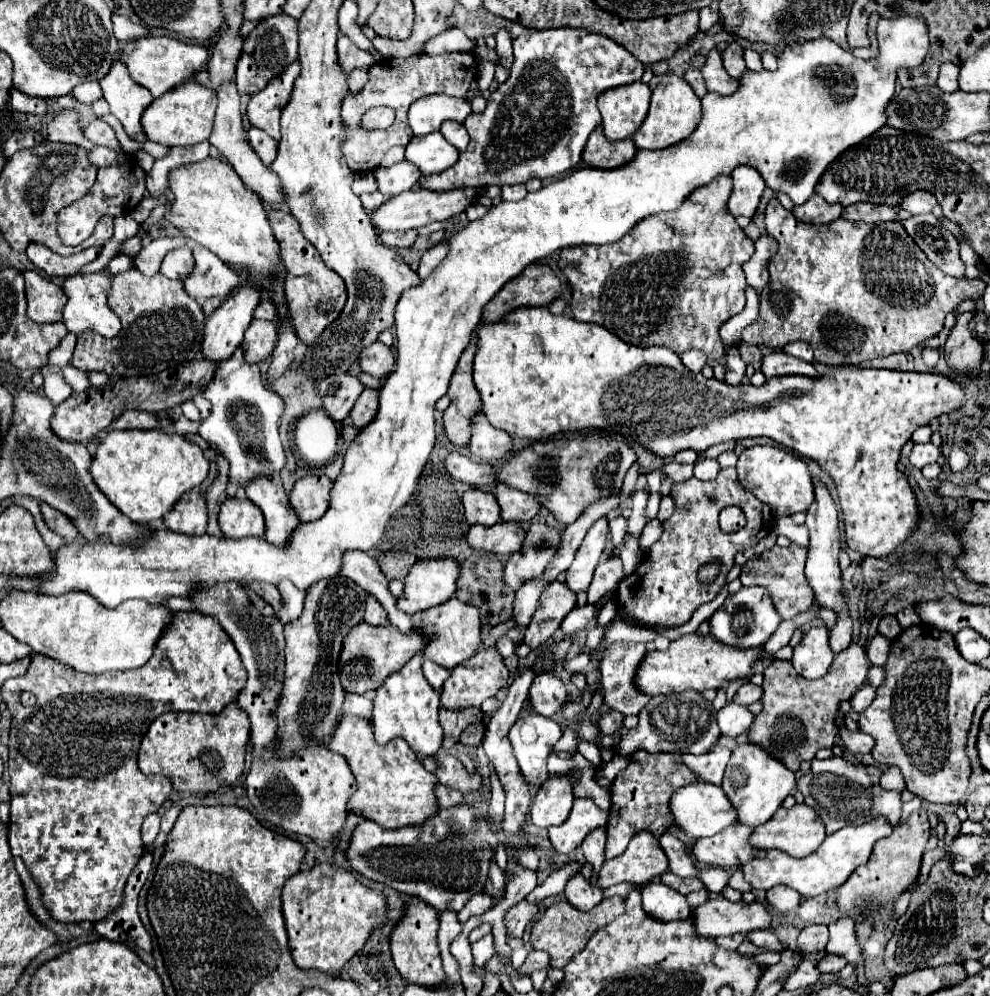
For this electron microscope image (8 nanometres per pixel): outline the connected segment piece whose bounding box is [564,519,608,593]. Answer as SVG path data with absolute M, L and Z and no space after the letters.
M598 519L590 527L590 531L586 533L580 549L576 551L574 563L564 573L564 583L574 593L586 591L590 587L590 583L594 579L594 569L596 569L596 565L600 561L604 545L606 545L606 537L608 537L608 521Z

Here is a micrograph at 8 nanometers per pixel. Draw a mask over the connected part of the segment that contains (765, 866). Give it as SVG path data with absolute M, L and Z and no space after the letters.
M878 815L876 819L872 819L868 823L862 823L858 827L844 827L842 831L828 835L814 853L810 853L808 857L802 857L802 859L790 857L778 849L770 849L764 859L752 859L750 863L746 863L742 867L744 879L754 889L768 891L774 885L786 885L786 887L798 891L802 897L818 897L822 893L838 889L852 875L854 869L858 869L860 865L866 865L874 843L882 837L888 837L890 833L892 833L892 825L886 823L886 819L882 815Z

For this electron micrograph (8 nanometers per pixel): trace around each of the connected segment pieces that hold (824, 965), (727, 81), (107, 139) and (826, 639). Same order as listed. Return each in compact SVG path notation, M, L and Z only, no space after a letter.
M826 955L826 959L818 963L818 969L822 973L840 973L844 965L846 965L846 959L842 955Z
M712 49L712 51L710 51L708 61L706 61L704 67L702 67L702 75L704 75L704 81L706 81L708 91L720 93L720 95L730 95L730 93L734 93L736 87L738 87L738 81L724 71L718 49Z
M100 119L92 121L92 123L84 129L84 133L86 133L86 137L88 137L90 141L94 141L96 145L106 145L106 147L112 147L112 149L116 149L116 151L120 149L120 143L118 143L112 127L110 127L108 123L100 121Z
M812 627L804 633L802 641L794 649L794 669L806 677L806 679L818 679L824 677L832 665L834 653L830 649L830 635L828 629L822 627Z

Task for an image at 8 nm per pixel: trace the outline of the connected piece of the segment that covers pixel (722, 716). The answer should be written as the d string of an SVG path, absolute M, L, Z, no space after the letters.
M728 703L724 709L718 711L718 727L720 735L724 737L738 737L748 731L754 715L746 707L738 707L736 703Z

